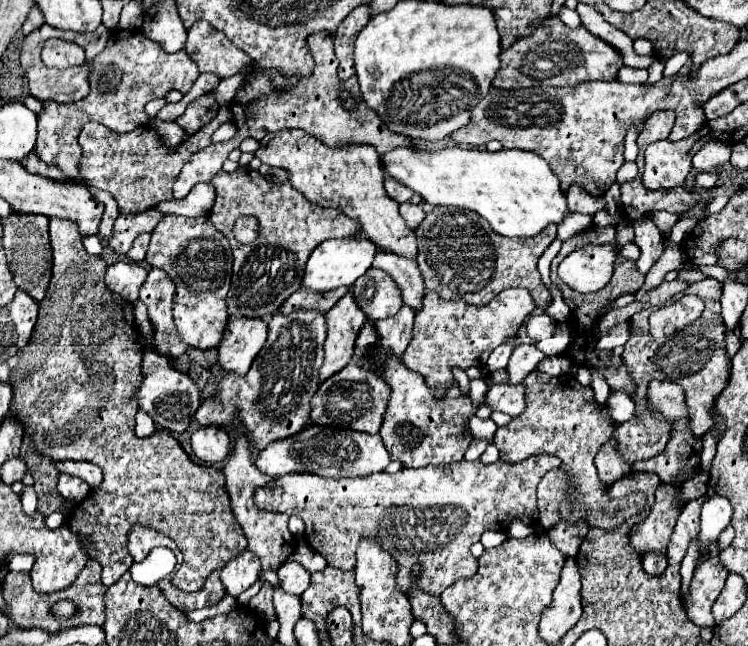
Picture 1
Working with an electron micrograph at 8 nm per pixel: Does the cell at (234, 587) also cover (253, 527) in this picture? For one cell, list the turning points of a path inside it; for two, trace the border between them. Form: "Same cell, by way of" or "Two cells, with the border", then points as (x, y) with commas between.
Two cells, with the border (247, 547), (249, 550), (251, 550), (251, 552), (253, 552), (253, 554), (256, 554), (260, 558), (262, 571)

